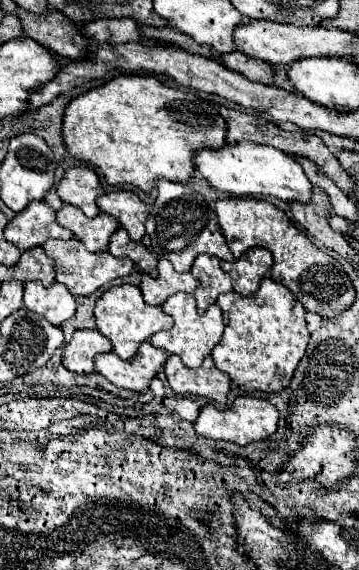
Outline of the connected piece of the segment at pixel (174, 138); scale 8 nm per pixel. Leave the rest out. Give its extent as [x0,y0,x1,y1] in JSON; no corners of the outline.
[63,76,227,192]

